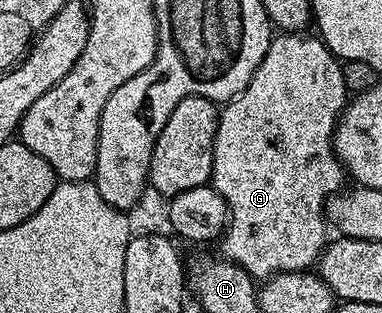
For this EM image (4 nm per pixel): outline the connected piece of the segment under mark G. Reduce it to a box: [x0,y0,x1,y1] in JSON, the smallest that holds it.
[210,33,350,279]

